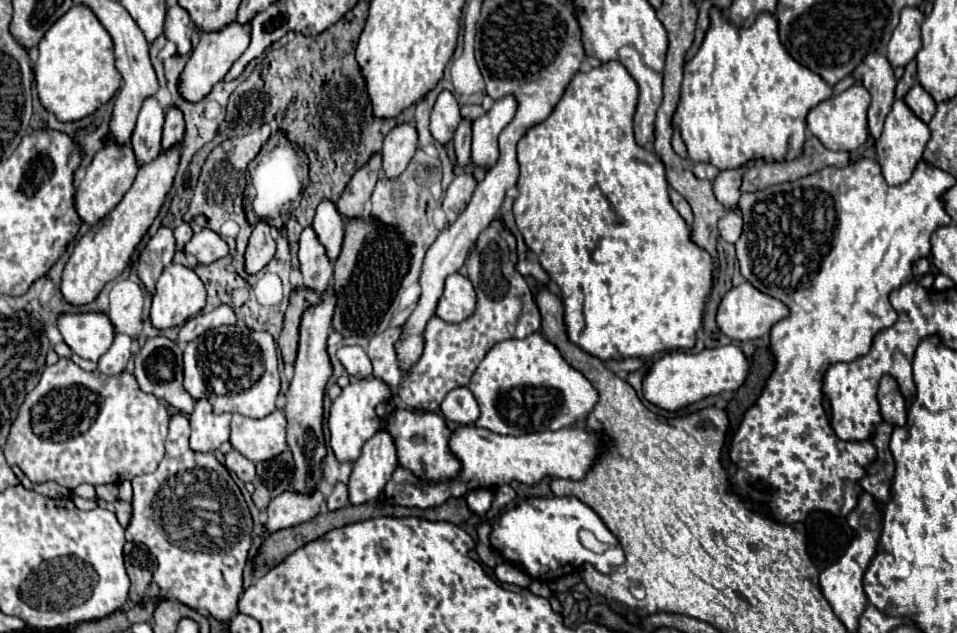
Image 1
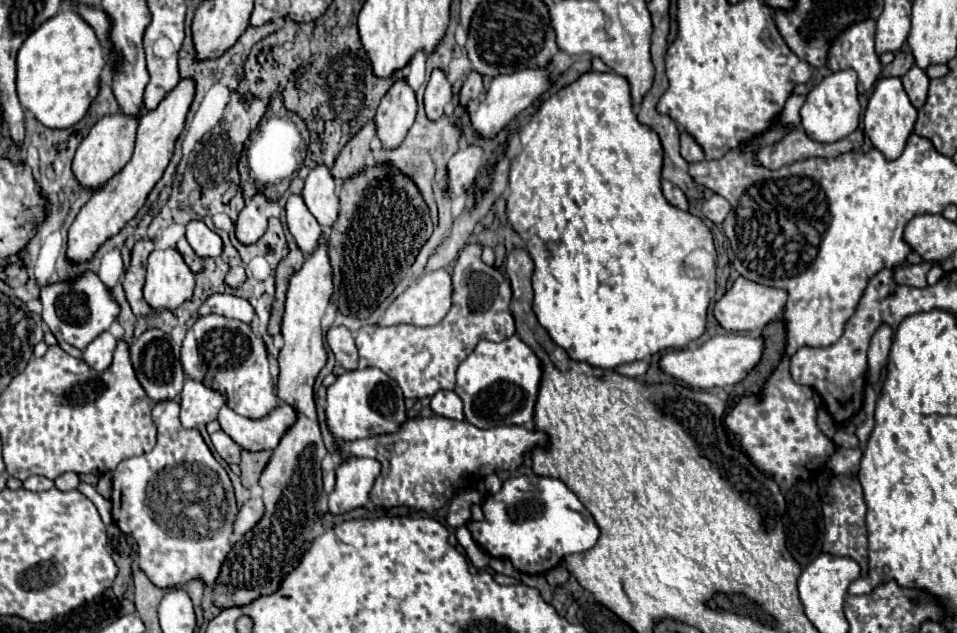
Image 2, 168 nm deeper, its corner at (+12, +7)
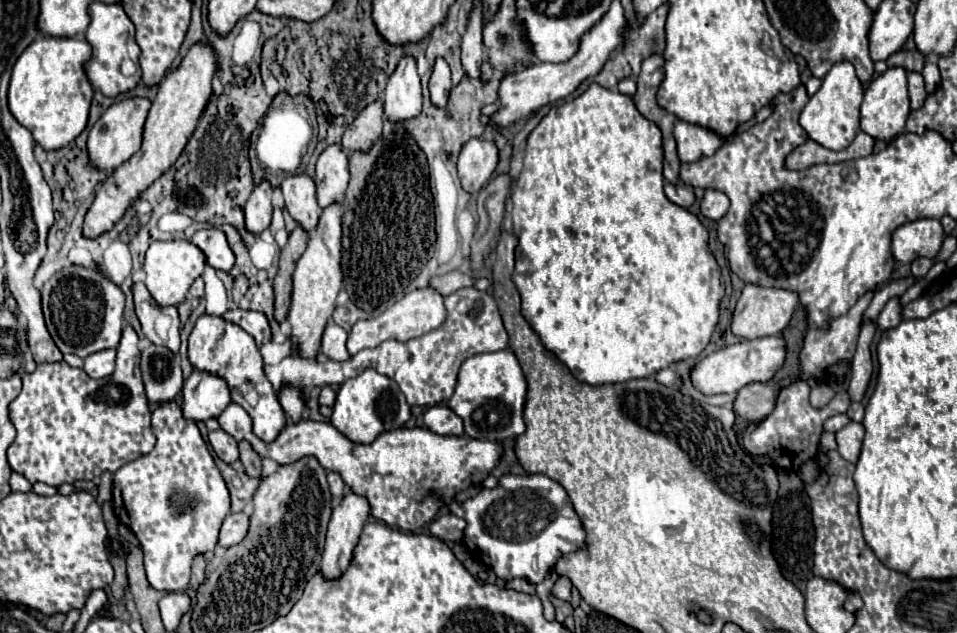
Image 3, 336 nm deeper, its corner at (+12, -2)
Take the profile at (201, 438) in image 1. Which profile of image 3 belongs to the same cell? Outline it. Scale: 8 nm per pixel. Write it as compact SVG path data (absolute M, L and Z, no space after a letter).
M192 371L182 389L182 413L190 421L208 421L220 417L228 407L230 393L226 381L204 371Z

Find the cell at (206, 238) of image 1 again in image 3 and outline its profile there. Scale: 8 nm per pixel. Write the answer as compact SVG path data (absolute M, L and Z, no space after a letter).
M202 229L202 231L196 231L190 239L192 245L196 245L204 257L206 257L206 263L214 269L222 269L222 271L230 271L232 265L234 265L234 253L224 237L222 231L218 229Z

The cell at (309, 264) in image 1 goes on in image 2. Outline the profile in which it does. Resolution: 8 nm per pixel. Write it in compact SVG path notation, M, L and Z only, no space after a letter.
M292 194L286 202L286 220L288 220L288 228L292 232L292 236L296 238L298 248L304 254L310 254L320 238L320 224L316 222L316 218L312 216L312 212L308 212L308 206L304 204L304 198L300 194Z

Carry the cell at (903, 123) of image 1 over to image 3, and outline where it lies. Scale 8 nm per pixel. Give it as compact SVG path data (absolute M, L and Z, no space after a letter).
M894 67L894 69L888 69L886 73L882 73L880 77L876 77L874 81L870 81L870 85L864 93L862 109L860 109L860 113L862 113L860 127L864 133L868 133L870 137L874 137L878 141L892 141L904 131L910 111L912 111L910 101L906 99L906 71L900 67Z

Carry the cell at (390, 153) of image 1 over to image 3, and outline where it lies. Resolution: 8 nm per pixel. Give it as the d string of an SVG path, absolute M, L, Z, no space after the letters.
M404 57L384 89L384 113L392 123L400 123L418 117L420 111L422 91L416 61L412 57Z

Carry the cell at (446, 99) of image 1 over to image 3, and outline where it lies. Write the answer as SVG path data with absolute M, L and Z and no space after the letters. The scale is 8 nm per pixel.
M440 57L434 63L434 71L432 71L428 89L430 89L430 99L432 99L434 107L444 107L448 103L448 95L450 95L450 89L452 89L450 67Z

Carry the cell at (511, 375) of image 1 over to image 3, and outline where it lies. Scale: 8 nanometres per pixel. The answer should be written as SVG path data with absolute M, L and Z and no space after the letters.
M512 349L478 353L460 367L456 391L448 401L448 407L462 417L464 433L468 437L504 441L524 433L522 413L526 405L526 387L524 371Z

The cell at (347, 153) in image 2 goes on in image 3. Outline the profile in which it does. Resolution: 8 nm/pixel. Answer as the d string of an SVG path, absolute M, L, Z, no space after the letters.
M382 103L368 105L368 109L360 111L356 121L346 129L342 137L342 149L346 153L362 151L368 153L372 143L380 139L382 133Z

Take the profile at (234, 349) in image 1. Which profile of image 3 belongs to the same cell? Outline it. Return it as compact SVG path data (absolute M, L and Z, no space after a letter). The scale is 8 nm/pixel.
M202 315L188 337L188 359L196 371L206 371L222 377L228 383L232 401L244 407L254 423L254 433L262 441L274 441L276 433L286 425L282 405L264 375L262 355L256 341L238 325L232 325L216 315Z

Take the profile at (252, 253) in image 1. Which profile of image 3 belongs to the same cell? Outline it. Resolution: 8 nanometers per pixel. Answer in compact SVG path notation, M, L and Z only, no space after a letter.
M262 181L258 187L254 187L246 207L244 207L244 227L248 233L262 233L270 225L272 217L272 205L270 205L272 189L268 181Z

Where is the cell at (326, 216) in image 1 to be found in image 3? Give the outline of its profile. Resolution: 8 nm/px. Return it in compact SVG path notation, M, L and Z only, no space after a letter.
M340 145L326 147L318 157L314 173L316 199L320 209L326 209L328 205L340 203L344 199L348 177L348 155Z

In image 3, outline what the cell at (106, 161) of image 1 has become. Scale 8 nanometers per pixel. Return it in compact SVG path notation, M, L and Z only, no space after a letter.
M136 97L136 99L124 99L122 103L112 105L90 129L88 133L88 163L94 169L100 171L112 171L126 163L142 143L142 127L146 121L150 109L150 101Z

